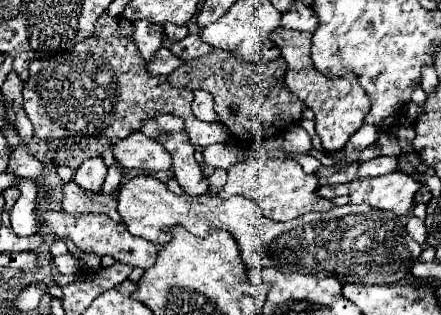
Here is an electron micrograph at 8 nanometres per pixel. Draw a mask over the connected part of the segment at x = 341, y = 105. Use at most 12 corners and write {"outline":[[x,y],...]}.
{"outline":[[272,33],[288,89],[314,111],[326,151],[344,149],[370,99],[354,75],[328,79],[312,33]]}

